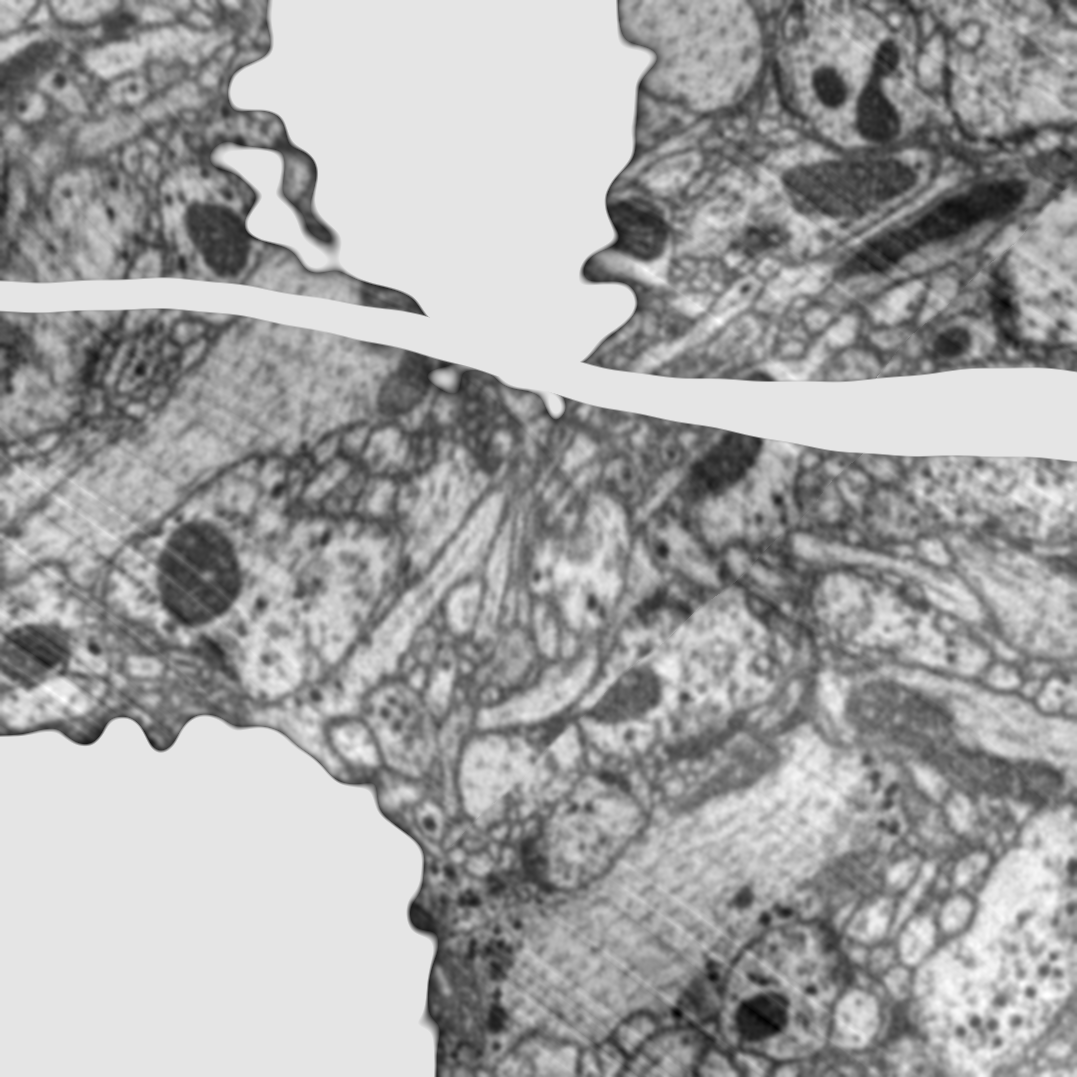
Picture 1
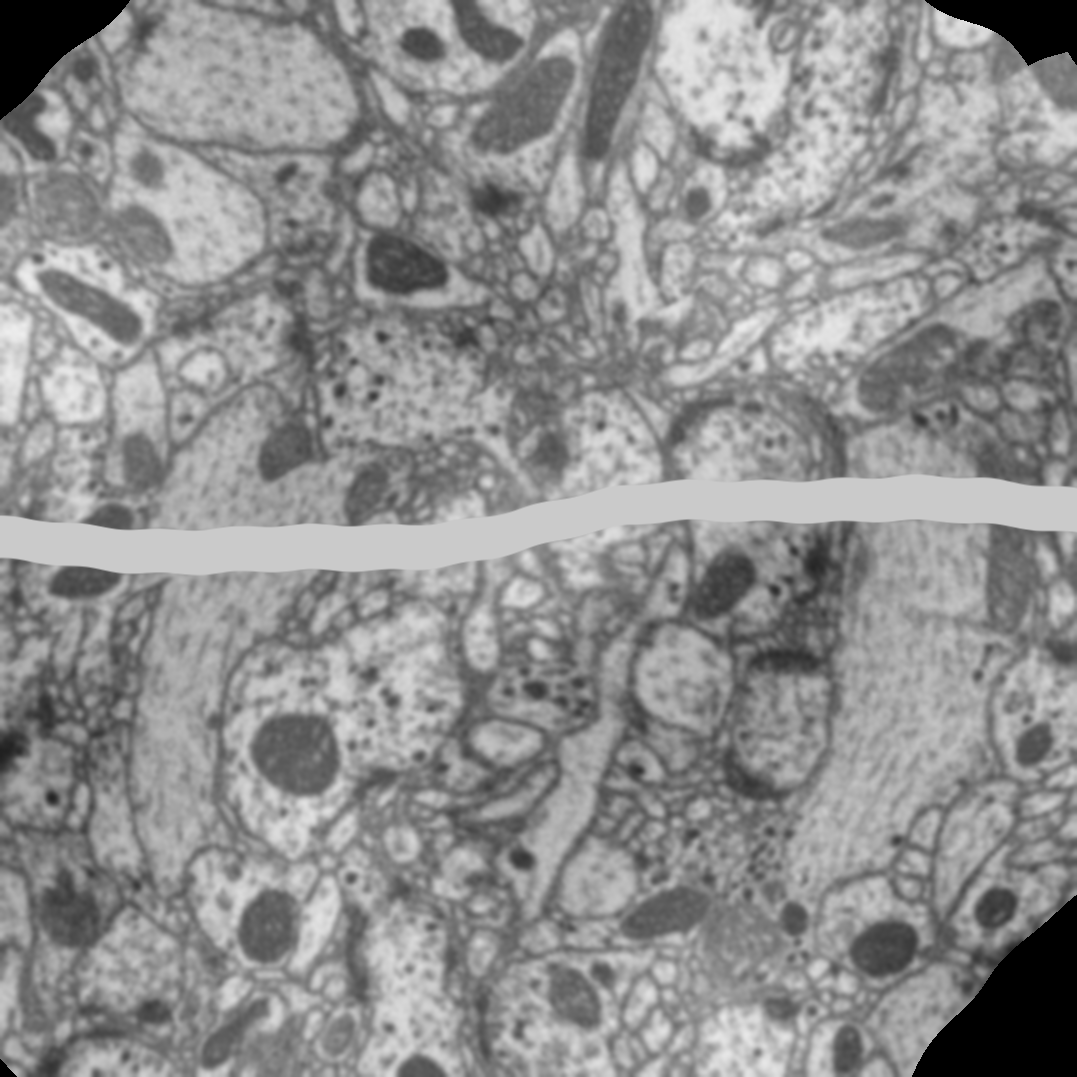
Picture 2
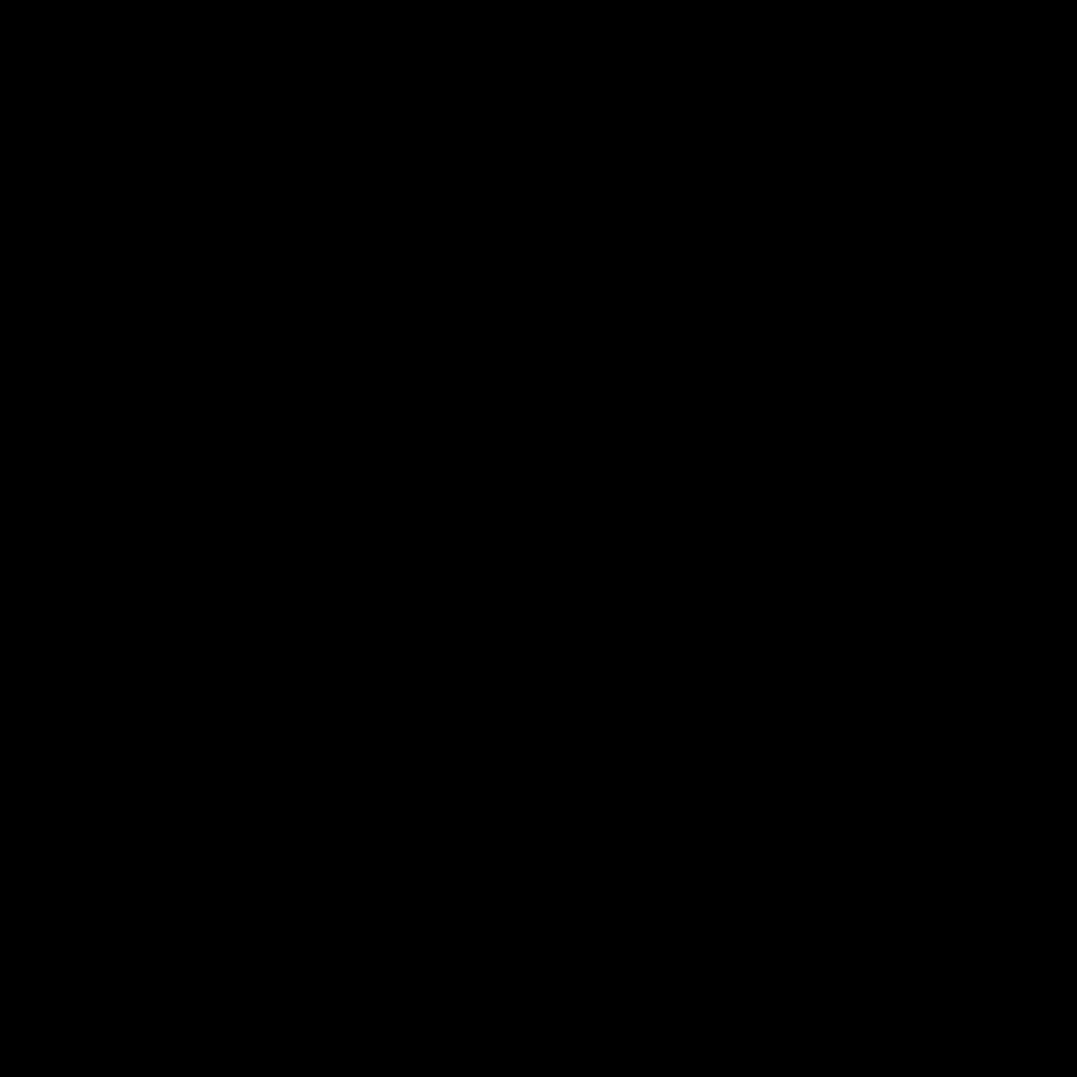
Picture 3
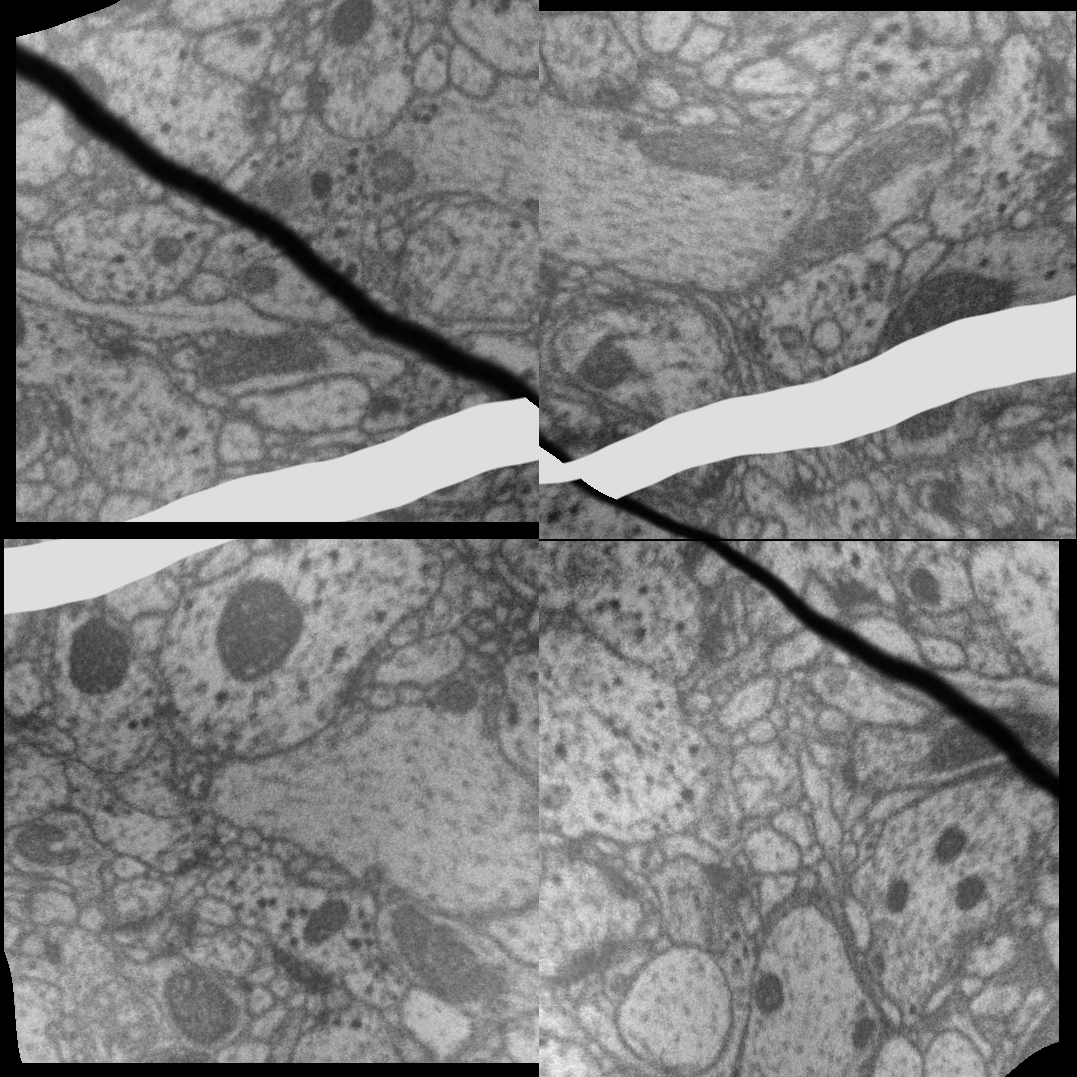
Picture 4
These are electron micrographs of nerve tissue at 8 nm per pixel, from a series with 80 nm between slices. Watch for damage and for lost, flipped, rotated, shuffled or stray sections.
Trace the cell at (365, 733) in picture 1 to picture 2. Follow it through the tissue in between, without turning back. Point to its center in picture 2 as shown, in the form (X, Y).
(500, 742)

